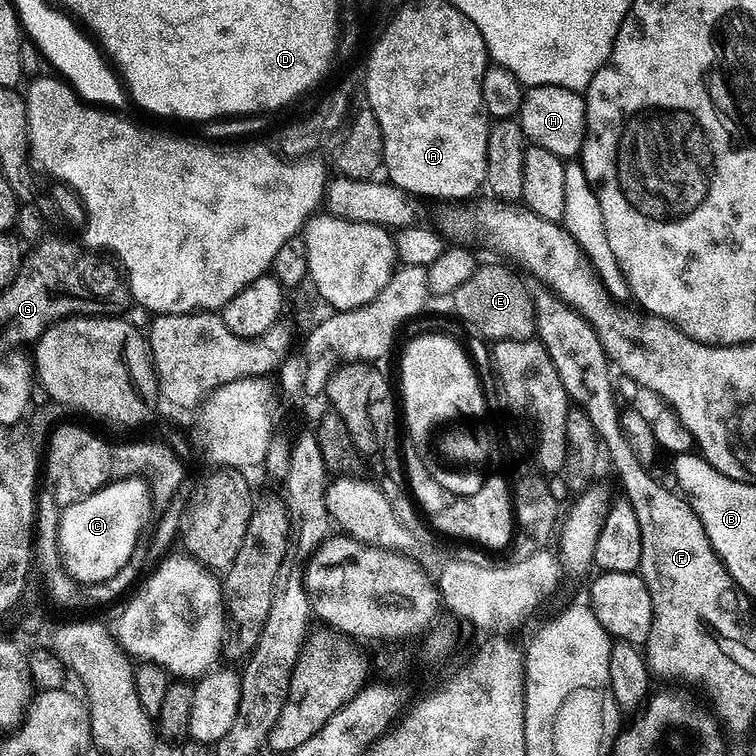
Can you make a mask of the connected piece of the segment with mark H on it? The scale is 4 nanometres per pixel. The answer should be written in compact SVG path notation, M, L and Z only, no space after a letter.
M534 84L525 91L522 98L522 106L518 113L518 119L524 139L529 145L550 150L550 154L561 158L579 157L582 146L584 145L584 135L586 134L586 106L584 98L580 92L570 90L566 86L550 86L549 84Z

